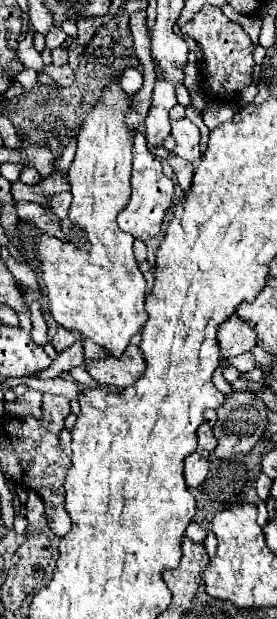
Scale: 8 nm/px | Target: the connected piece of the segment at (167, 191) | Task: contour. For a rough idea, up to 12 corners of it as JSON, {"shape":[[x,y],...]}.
{"shape":[[134,138],[132,194],[118,226],[152,238],[172,208],[174,184]]}

